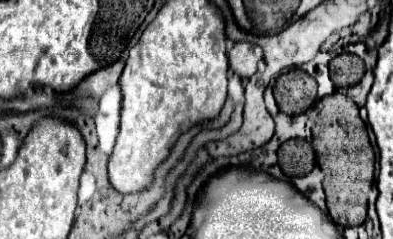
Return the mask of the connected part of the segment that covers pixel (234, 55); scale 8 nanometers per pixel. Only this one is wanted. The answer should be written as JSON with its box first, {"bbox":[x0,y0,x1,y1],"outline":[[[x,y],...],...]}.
{"bbox":[228,41,262,77],"outline":[[[238,41],[234,43],[234,47],[228,51],[228,59],[230,59],[230,67],[236,75],[240,77],[250,77],[256,73],[258,63],[262,59],[262,49],[256,43],[248,43],[248,41]]]}

